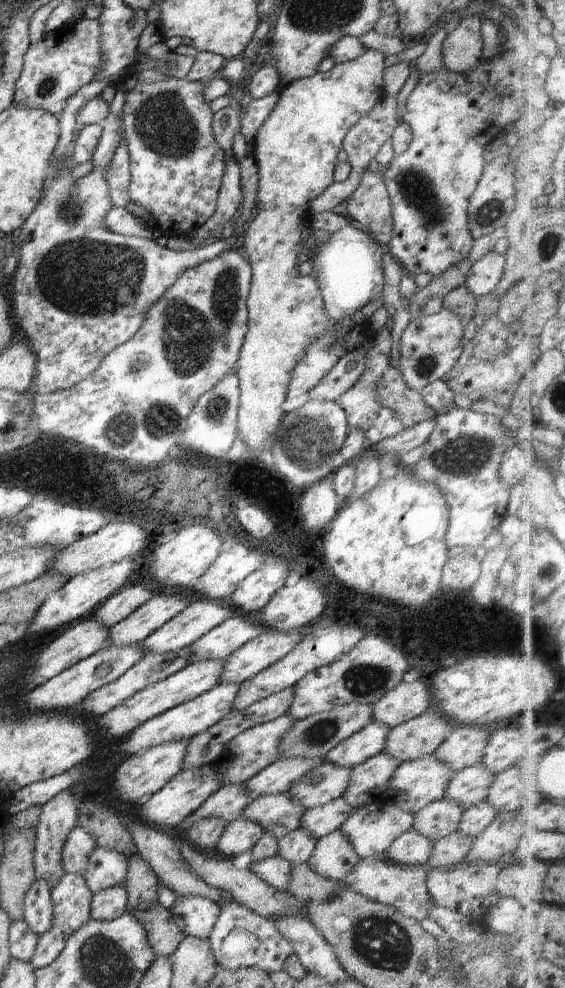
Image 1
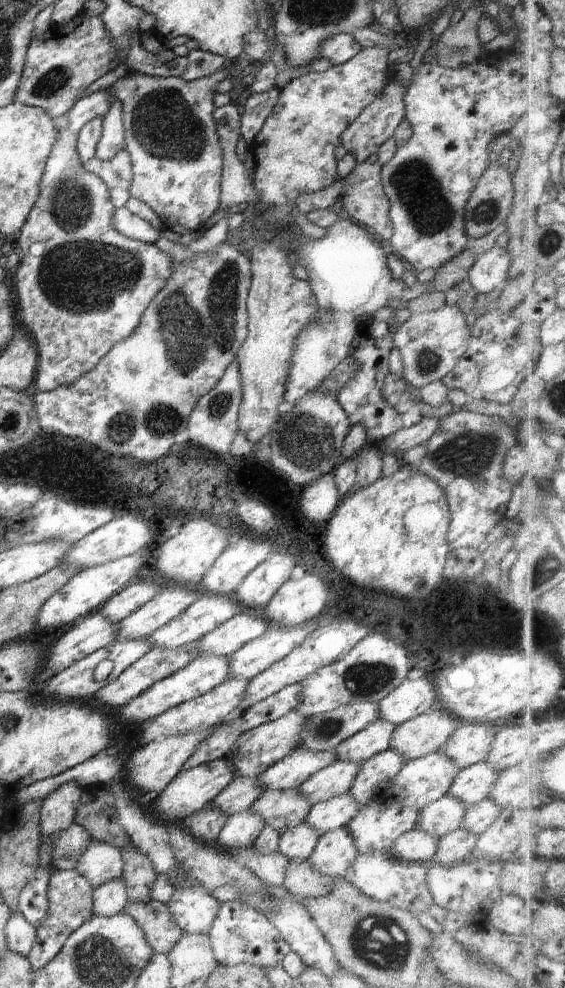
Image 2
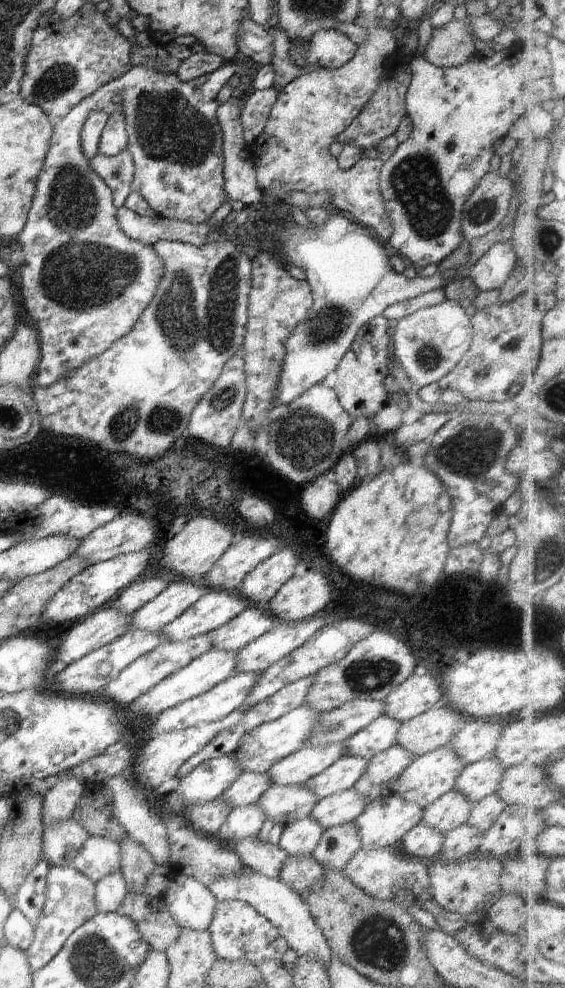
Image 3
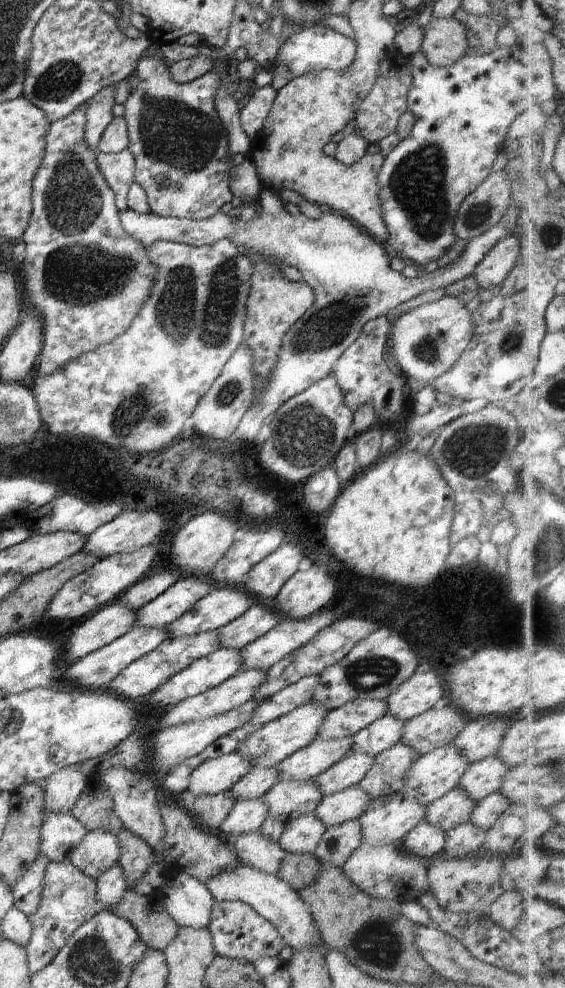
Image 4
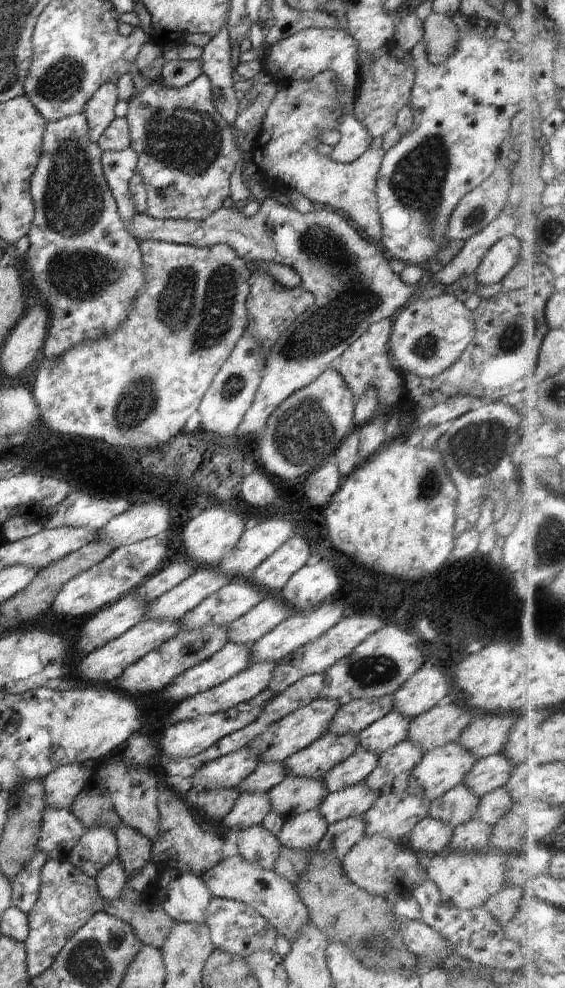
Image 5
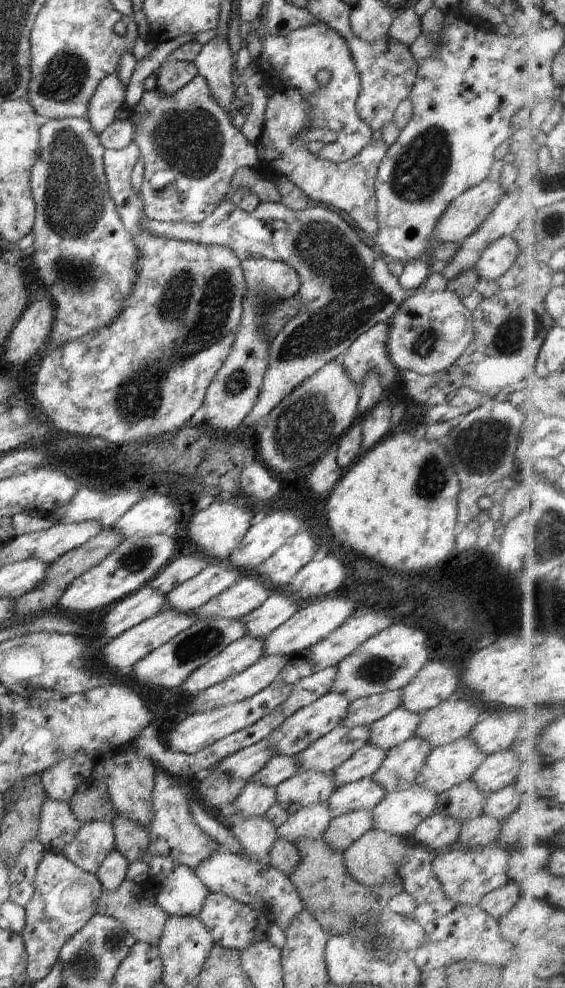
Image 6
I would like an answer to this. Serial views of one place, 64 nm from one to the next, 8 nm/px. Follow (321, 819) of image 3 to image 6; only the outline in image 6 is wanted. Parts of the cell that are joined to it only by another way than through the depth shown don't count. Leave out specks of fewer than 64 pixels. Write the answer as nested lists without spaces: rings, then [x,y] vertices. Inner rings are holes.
[[[372,778],[342,785],[335,788],[327,800],[332,818],[338,818],[348,813],[371,811],[385,797],[385,788],[382,788]]]

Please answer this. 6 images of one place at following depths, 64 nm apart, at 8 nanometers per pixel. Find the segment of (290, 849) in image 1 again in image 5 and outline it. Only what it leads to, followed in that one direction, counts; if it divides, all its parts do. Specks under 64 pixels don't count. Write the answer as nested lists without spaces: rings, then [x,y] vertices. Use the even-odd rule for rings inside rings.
[[[317,810],[306,811],[288,817],[277,839],[282,847],[308,852],[322,840],[328,825]]]

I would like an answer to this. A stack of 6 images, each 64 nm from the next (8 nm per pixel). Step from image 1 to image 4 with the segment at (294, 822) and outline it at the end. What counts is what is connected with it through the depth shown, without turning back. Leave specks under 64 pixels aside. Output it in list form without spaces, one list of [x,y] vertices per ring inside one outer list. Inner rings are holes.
[[[280,780],[269,791],[265,792],[262,800],[267,804],[269,816],[286,824],[290,819],[313,813],[322,797],[323,794],[313,780]]]

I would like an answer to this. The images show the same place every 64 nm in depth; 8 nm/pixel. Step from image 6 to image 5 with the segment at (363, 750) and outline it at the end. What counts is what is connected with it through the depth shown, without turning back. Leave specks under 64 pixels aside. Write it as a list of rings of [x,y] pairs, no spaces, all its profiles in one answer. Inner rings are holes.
[[[358,747],[346,760],[333,766],[320,780],[324,780],[328,793],[358,784],[374,770],[379,755]]]

